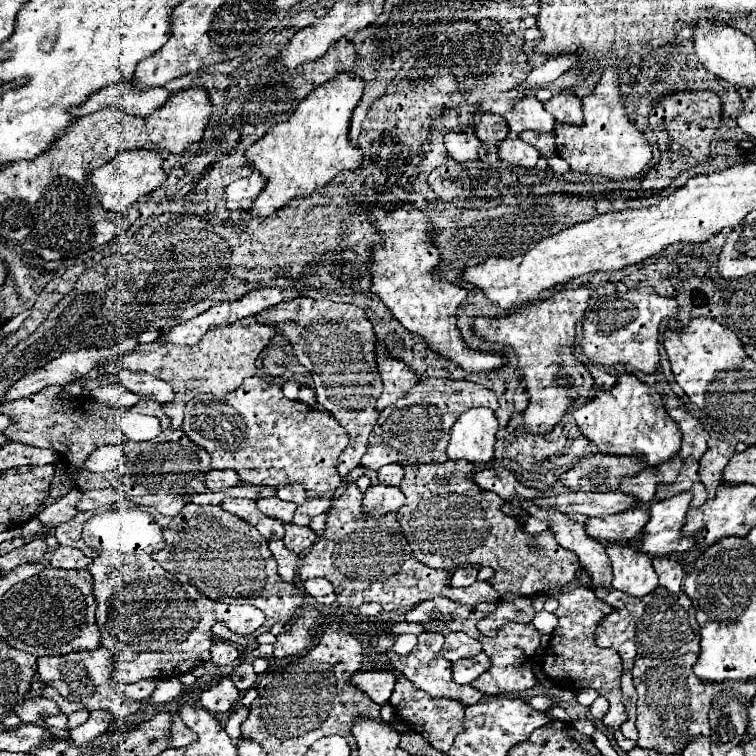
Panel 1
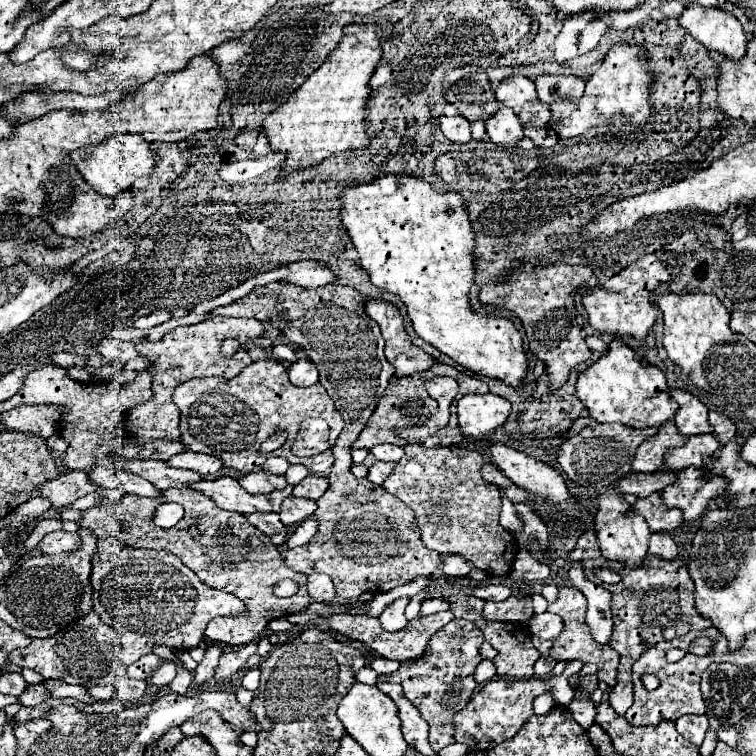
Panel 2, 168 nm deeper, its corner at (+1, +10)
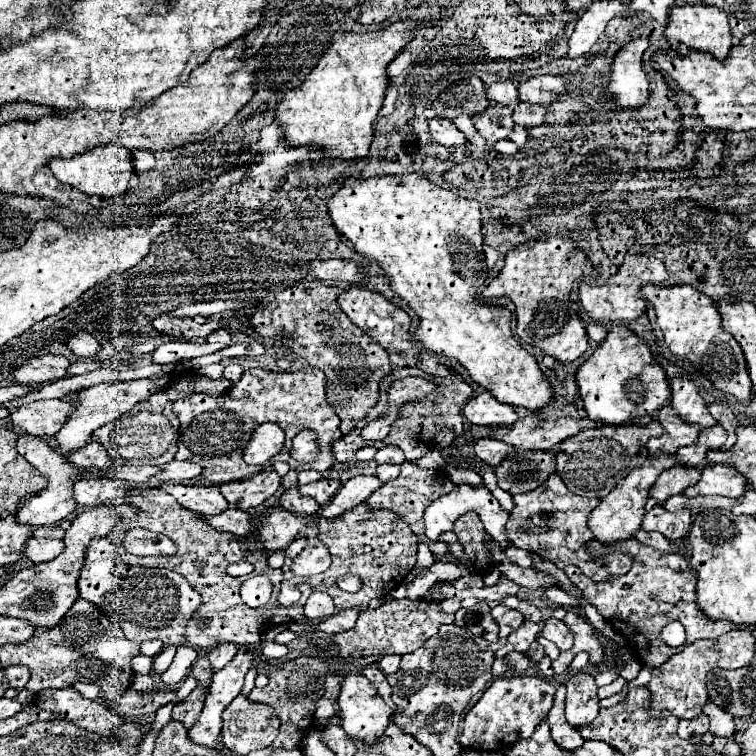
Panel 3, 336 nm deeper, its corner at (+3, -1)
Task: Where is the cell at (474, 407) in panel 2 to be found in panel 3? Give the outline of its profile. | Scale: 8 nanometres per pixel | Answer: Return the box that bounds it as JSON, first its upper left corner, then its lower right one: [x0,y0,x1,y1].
[463,391,519,427]

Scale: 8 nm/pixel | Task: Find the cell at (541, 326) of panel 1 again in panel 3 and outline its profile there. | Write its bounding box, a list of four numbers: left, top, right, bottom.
[483,237,593,365]

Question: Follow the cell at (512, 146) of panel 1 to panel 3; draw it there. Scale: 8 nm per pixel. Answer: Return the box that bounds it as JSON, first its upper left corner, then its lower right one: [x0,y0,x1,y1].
[473,105,513,147]

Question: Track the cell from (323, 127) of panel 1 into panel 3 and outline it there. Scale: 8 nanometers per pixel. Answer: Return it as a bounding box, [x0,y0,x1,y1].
[275,21,415,161]

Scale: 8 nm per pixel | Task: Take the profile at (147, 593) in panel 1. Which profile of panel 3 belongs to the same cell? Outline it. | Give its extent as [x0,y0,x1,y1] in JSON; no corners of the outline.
[77,537,201,647]

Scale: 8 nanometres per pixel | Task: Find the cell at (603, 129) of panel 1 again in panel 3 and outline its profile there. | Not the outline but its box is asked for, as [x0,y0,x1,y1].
[605,39,649,109]

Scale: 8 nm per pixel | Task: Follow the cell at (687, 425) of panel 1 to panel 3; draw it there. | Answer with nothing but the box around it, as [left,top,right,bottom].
[671,379,717,431]

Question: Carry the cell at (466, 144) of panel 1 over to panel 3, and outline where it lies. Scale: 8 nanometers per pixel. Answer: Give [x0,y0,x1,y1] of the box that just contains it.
[429,119,467,147]

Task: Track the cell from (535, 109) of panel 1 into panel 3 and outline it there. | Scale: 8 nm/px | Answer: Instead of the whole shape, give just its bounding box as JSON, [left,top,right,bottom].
[487,81,519,107]

